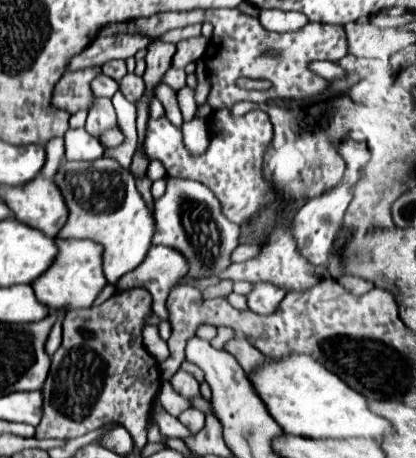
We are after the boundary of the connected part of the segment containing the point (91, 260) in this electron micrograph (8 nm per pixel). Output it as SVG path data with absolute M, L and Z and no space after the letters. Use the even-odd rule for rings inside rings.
M54 237L54 243L58 247L58 255L52 261L50 269L42 273L34 283L34 295L42 305L48 305L48 309L86 309L92 305L92 301L98 297L98 293L106 285L106 277L102 273L102 249L94 241L88 239L60 239Z

